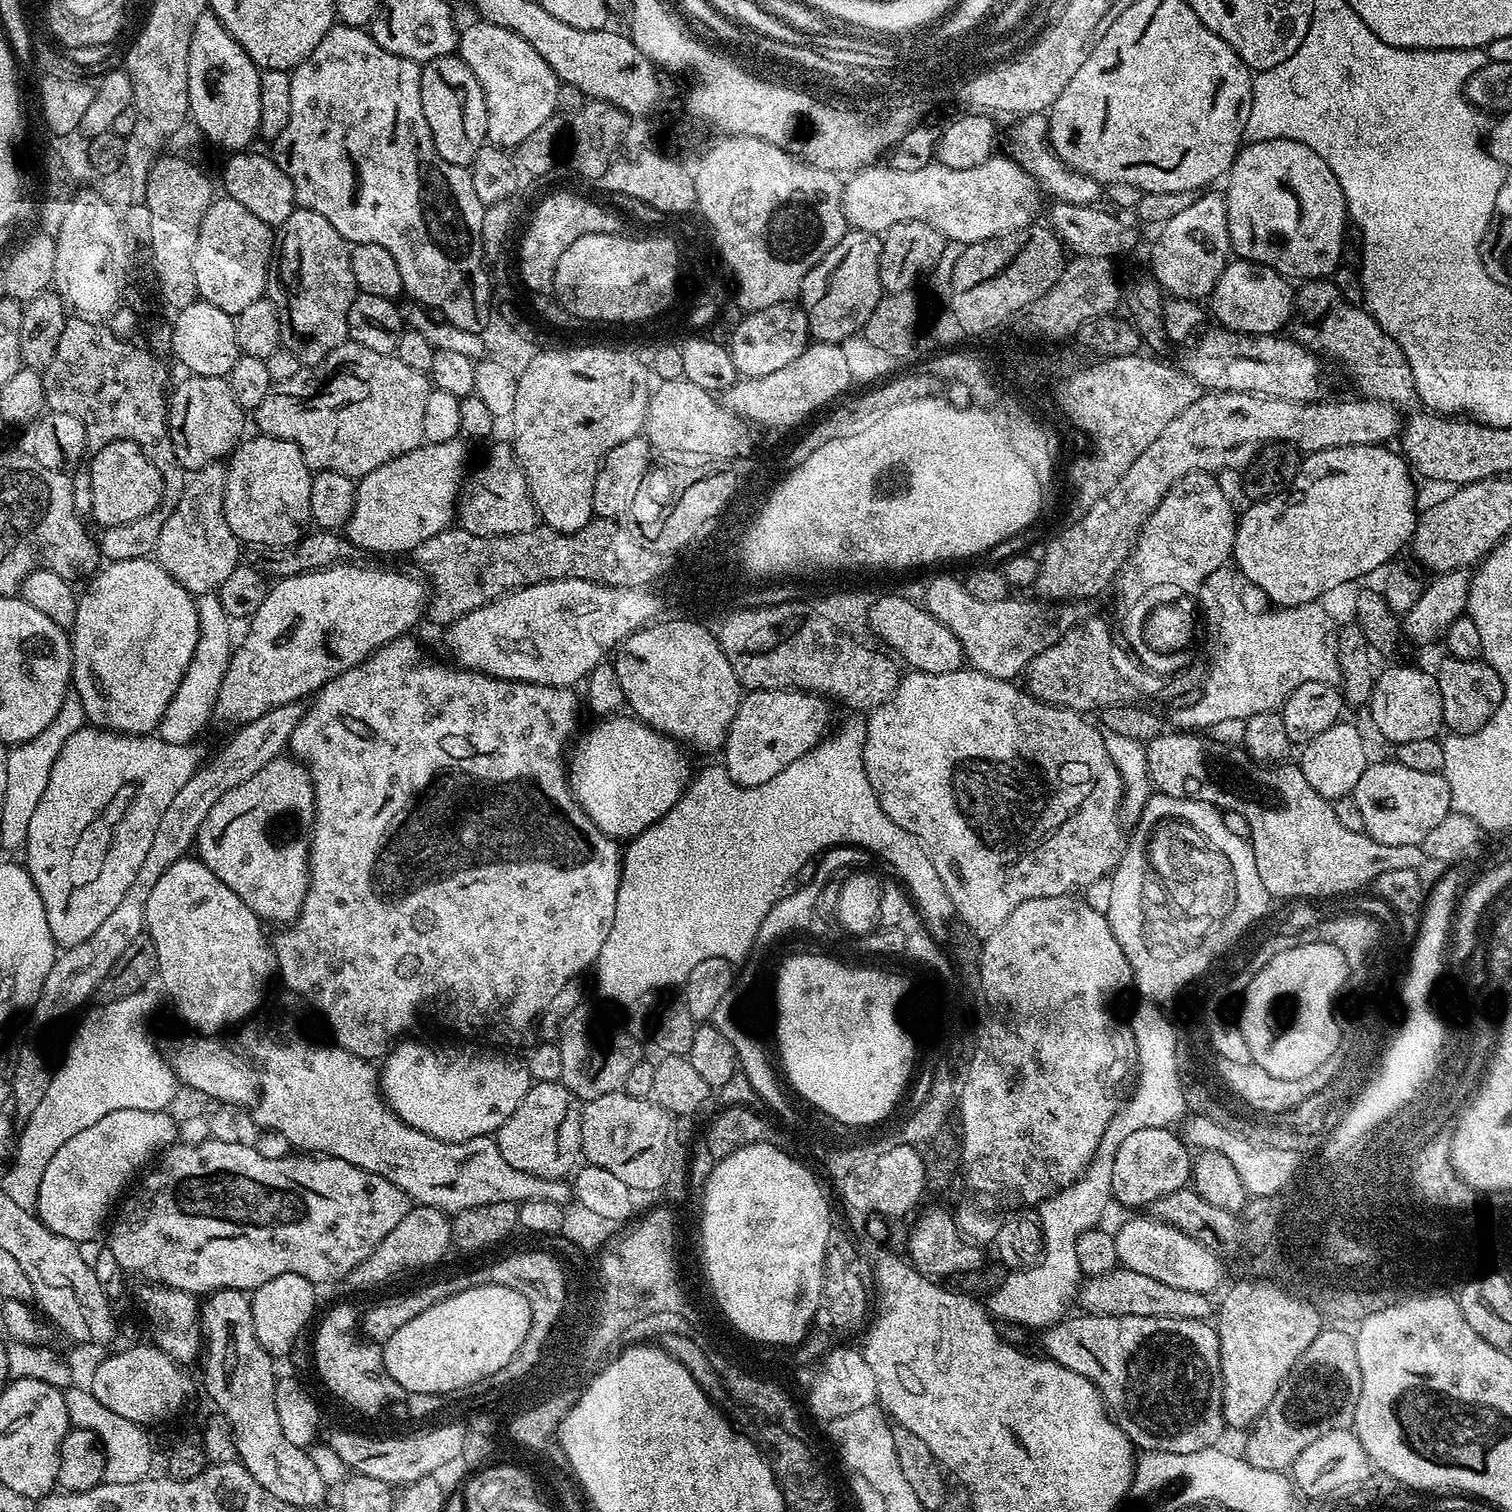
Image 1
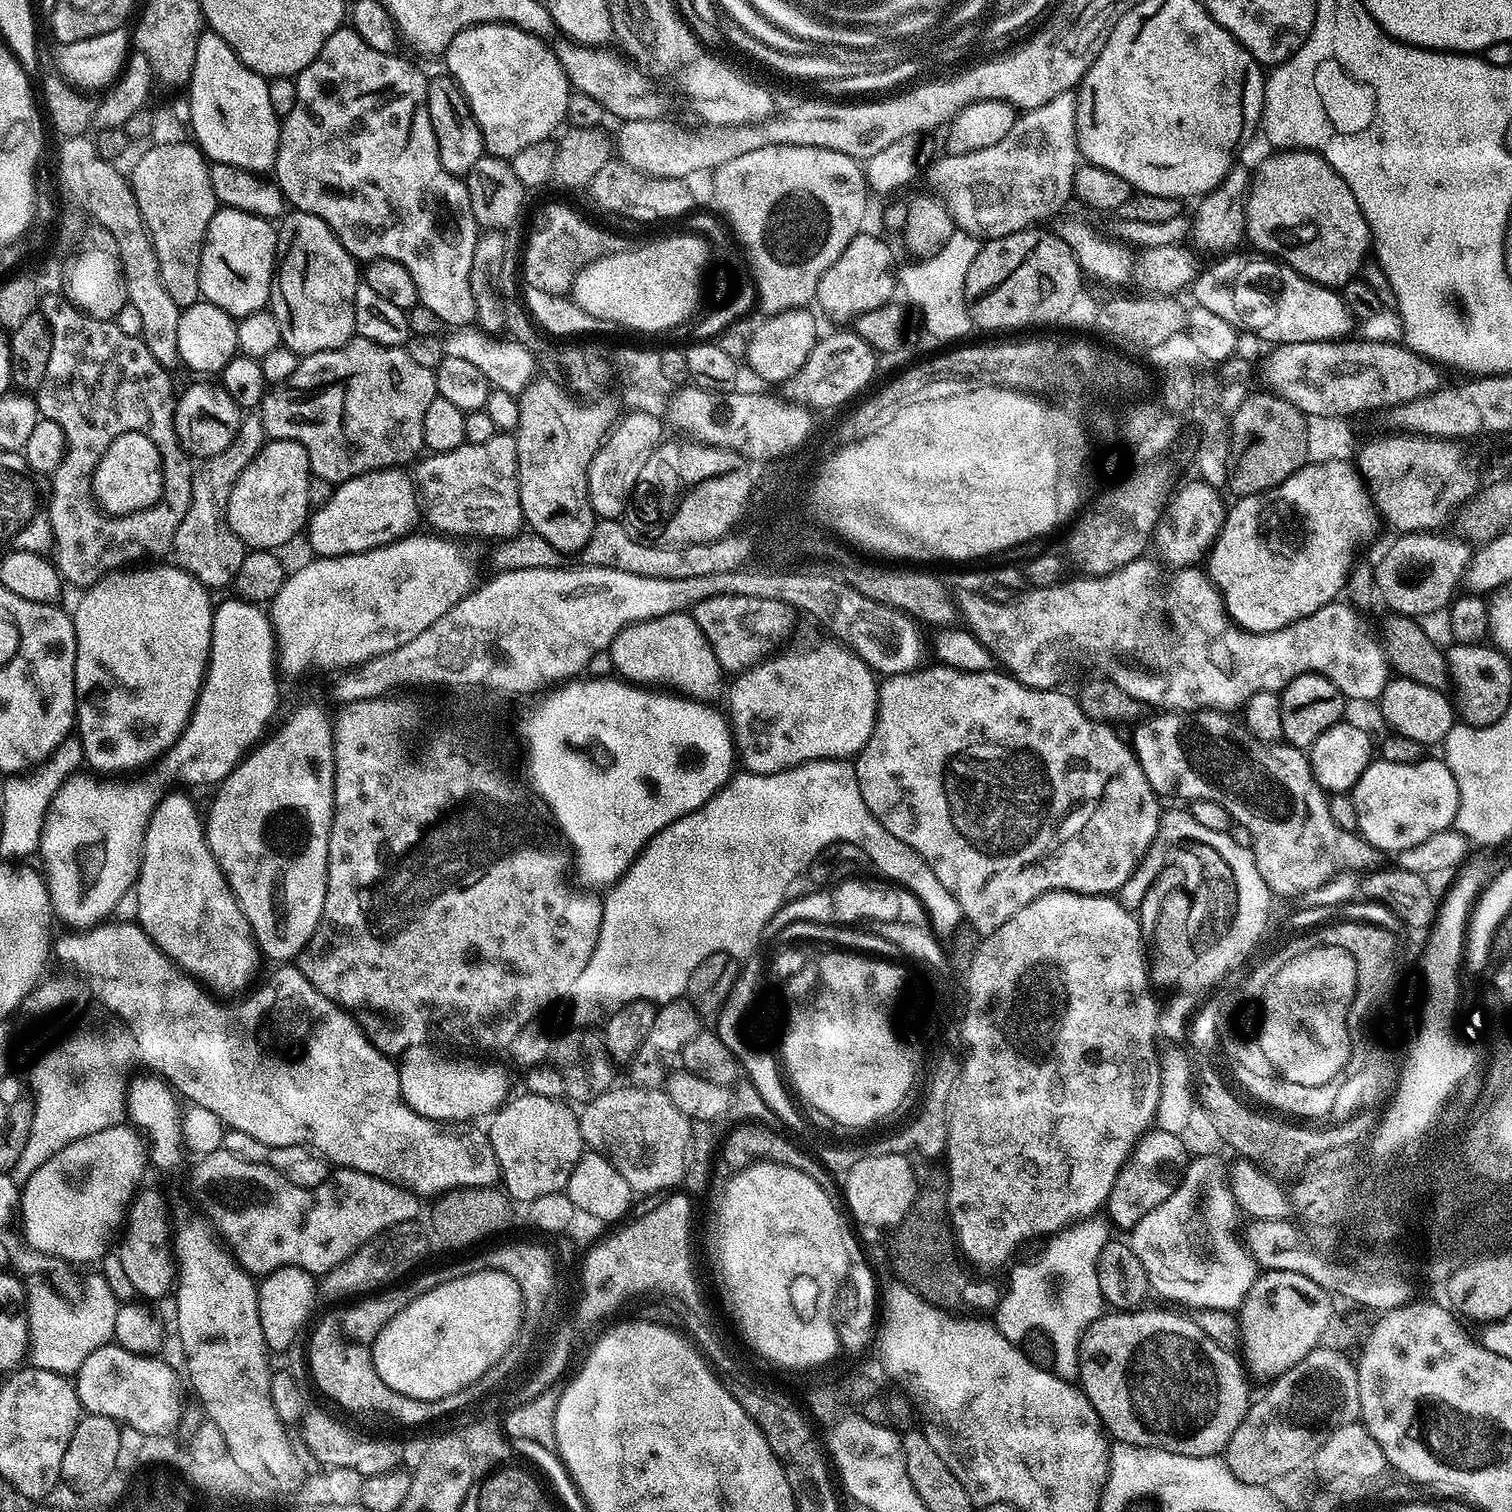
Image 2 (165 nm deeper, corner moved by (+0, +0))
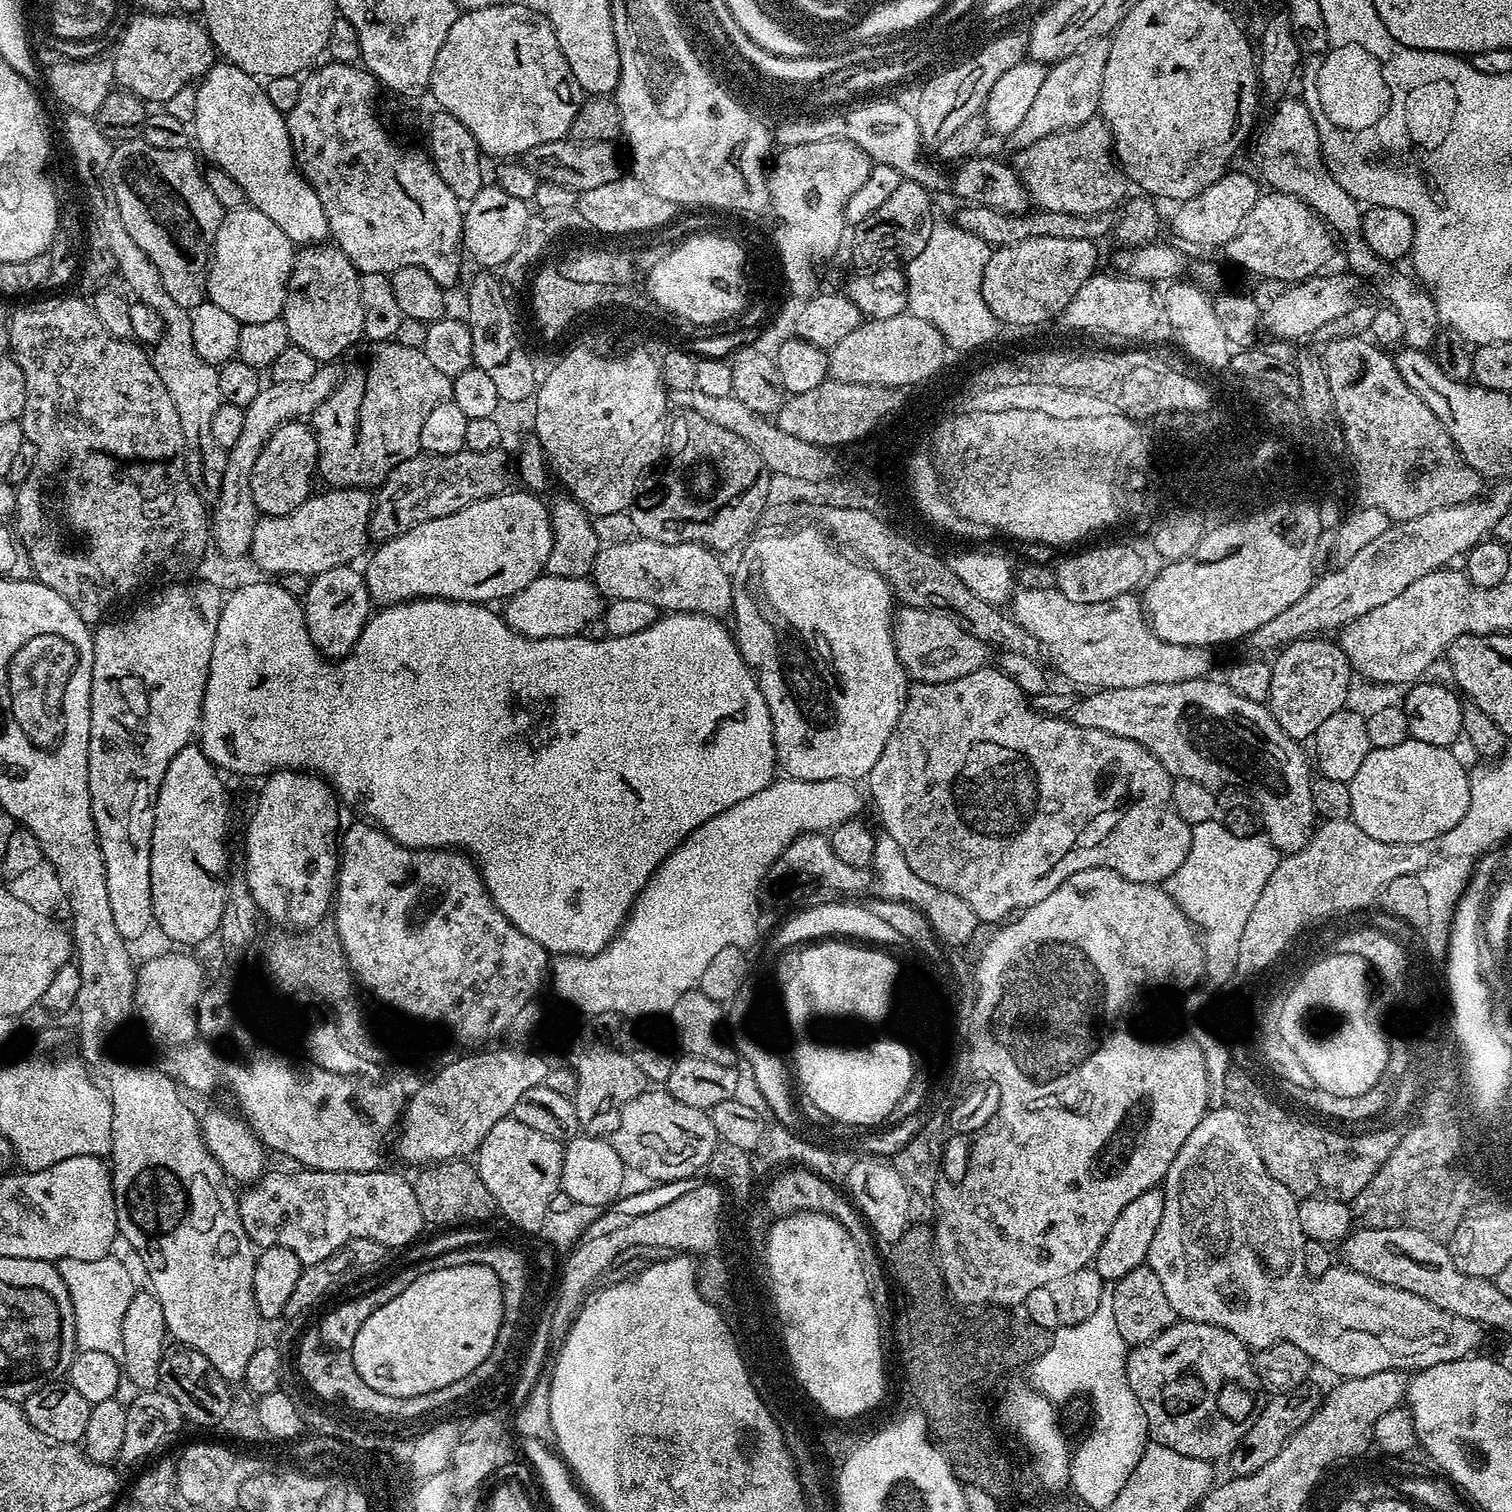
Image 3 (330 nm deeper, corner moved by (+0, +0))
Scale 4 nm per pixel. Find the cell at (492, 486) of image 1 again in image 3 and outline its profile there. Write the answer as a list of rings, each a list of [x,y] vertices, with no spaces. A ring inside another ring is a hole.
[[[500,448],[486,450],[485,452],[462,451],[458,454],[446,454],[445,456],[429,456],[427,454],[417,454],[402,466],[398,466],[388,475],[382,487],[379,489],[380,500],[375,501],[374,511],[370,521],[370,532],[373,537],[377,536],[377,541],[385,542],[391,540],[393,536],[398,536],[402,532],[407,532],[415,524],[430,522],[430,518],[446,518],[446,514],[454,514],[482,498],[490,498],[494,494],[505,491],[508,484],[508,461]]]

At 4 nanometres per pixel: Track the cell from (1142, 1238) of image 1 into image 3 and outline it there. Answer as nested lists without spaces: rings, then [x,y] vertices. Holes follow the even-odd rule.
[[[1223,1106],[1204,1113],[1202,1122],[1198,1122],[1198,1126],[1194,1126],[1194,1130],[1190,1130],[1190,1138],[1186,1138],[1182,1150],[1178,1150],[1178,1158],[1174,1158],[1170,1170],[1164,1175],[1162,1191],[1164,1194],[1162,1222],[1158,1222],[1154,1242],[1150,1242],[1146,1264],[1147,1267],[1154,1270],[1154,1274],[1158,1274],[1158,1282],[1162,1282],[1162,1290],[1179,1319],[1225,1328],[1238,1338],[1242,1338],[1242,1342],[1252,1350],[1269,1348],[1278,1342],[1290,1342],[1294,1346],[1298,1346],[1298,1350],[1303,1350],[1312,1360],[1313,1365],[1320,1367],[1321,1364],[1326,1371],[1333,1372],[1336,1378],[1366,1378],[1383,1372],[1408,1372],[1438,1366],[1442,1362],[1465,1360],[1479,1349],[1476,1347],[1484,1340],[1486,1332],[1478,1322],[1458,1318],[1458,1314],[1450,1314],[1446,1310],[1426,1302],[1426,1298],[1418,1298],[1418,1294],[1410,1294],[1406,1290],[1398,1290],[1394,1286],[1380,1284],[1377,1280],[1366,1278],[1364,1274],[1353,1272],[1347,1266],[1333,1266],[1326,1270],[1326,1274],[1309,1276],[1304,1271],[1306,1237],[1298,1222],[1297,1197],[1293,1196],[1290,1190],[1286,1190],[1286,1186],[1282,1186],[1282,1182],[1278,1182],[1267,1173],[1245,1117],[1235,1112],[1234,1109]]]

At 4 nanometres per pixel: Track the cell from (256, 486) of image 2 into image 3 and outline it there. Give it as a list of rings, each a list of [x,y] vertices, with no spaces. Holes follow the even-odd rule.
[[[291,420],[289,424],[283,424],[278,430],[274,430],[272,437],[264,443],[262,454],[254,462],[252,471],[252,493],[256,503],[257,513],[264,516],[289,516],[302,502],[306,502],[313,495],[312,475],[318,472],[316,463],[316,433],[307,423],[300,420]]]

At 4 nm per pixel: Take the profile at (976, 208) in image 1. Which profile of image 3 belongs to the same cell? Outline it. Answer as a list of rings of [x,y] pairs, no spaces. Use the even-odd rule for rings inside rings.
[[[1101,38],[1091,40],[1089,44],[1083,44],[1074,54],[1070,54],[1064,60],[1051,65],[1048,68],[1046,78],[1038,90],[1037,96],[1034,97],[1034,106],[1030,106],[1026,118],[1022,118],[1018,130],[1011,134],[1011,143],[1016,143],[1017,149],[1028,148],[1034,142],[1046,138],[1055,132],[1061,132],[1064,128],[1076,128],[1082,122],[1093,119],[1100,111],[1100,95],[1102,94],[1102,74],[1106,74],[1106,58],[1110,58],[1111,39]]]

